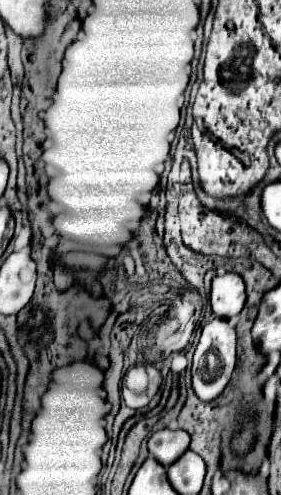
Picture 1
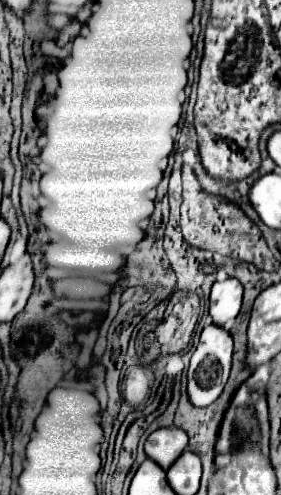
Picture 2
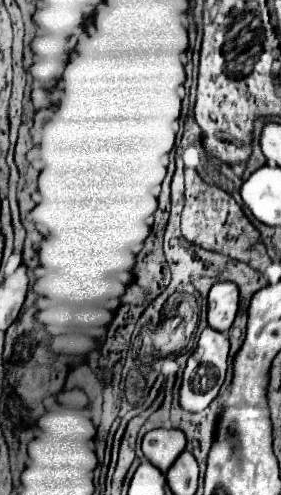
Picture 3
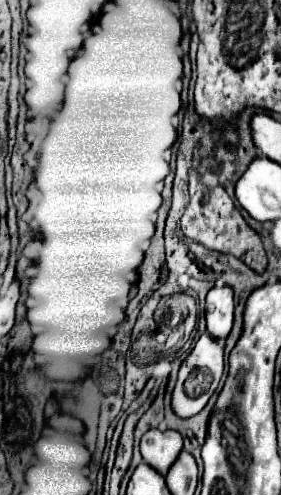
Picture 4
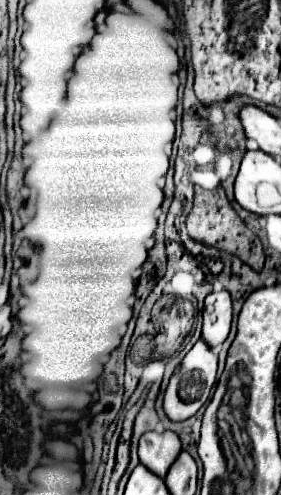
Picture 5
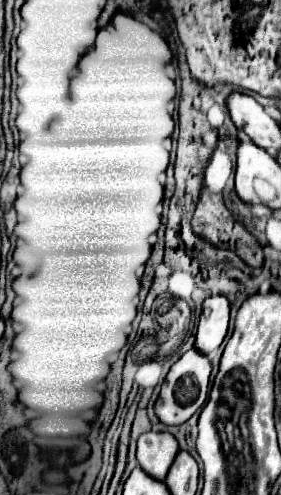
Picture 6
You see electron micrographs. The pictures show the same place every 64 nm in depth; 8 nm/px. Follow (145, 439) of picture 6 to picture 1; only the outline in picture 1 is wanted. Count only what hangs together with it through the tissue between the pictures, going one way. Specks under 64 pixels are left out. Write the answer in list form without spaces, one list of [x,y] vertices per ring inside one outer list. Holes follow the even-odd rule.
[[[164,428],[150,436],[148,450],[150,450],[150,456],[160,460],[160,464],[168,468],[172,462],[178,460],[178,456],[182,456],[188,450],[188,444],[190,444],[188,432]]]

